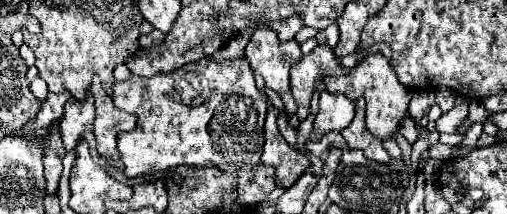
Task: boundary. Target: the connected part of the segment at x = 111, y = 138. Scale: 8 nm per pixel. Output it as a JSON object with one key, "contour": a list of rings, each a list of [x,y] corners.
{"contour":[[[99,78],[93,80],[91,94],[95,98],[95,110],[97,110],[97,118],[95,118],[95,126],[93,126],[93,134],[97,138],[97,152],[101,156],[119,158],[117,134],[133,130],[137,124],[137,118],[133,114],[119,110],[113,104],[113,98],[105,94]]]}

